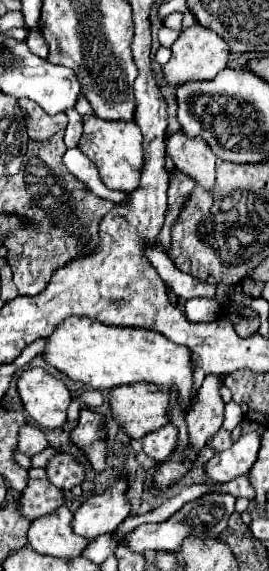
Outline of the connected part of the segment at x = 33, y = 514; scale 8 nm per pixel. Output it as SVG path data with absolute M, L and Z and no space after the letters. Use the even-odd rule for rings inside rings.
M29 469L29 485L21 493L19 507L29 521L41 517L47 511L55 511L63 505L63 491L53 487L43 469Z

